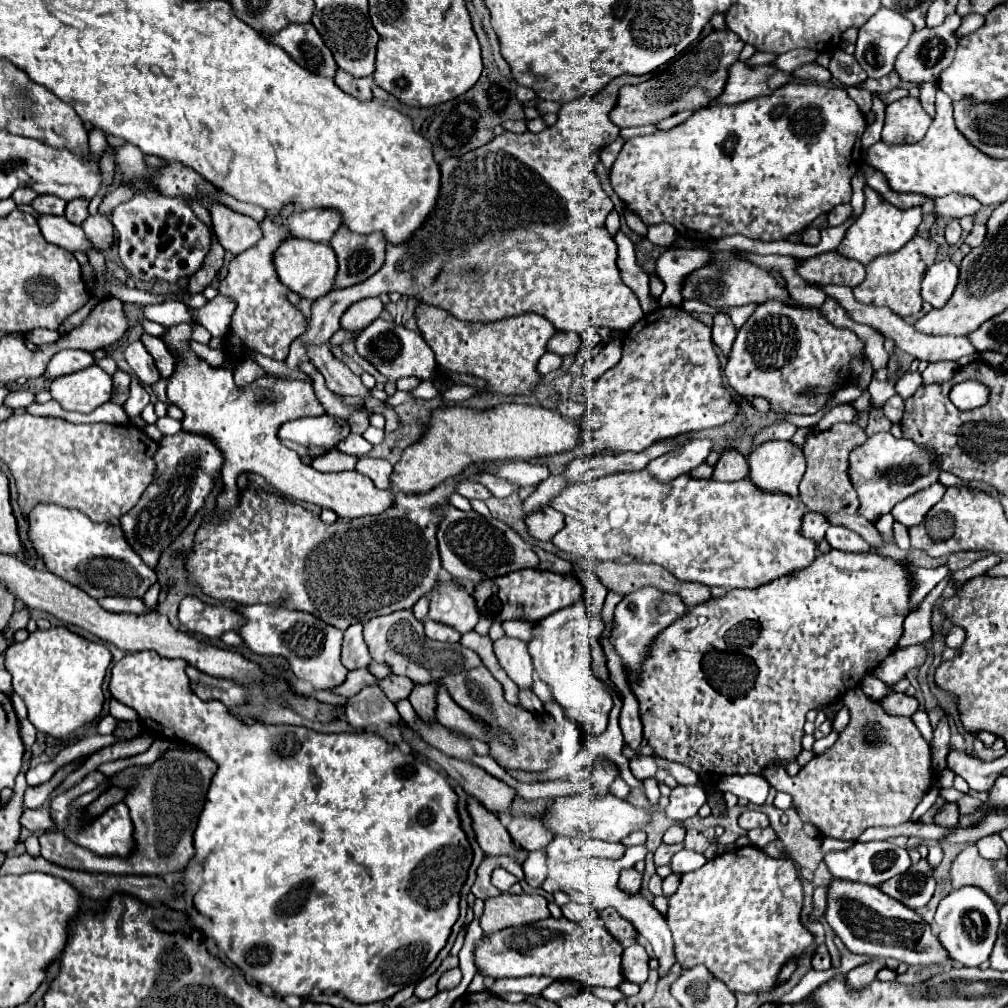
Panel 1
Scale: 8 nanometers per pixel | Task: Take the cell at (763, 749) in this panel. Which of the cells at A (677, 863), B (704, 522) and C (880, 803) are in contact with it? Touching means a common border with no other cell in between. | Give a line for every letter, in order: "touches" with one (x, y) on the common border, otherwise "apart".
A: apart
B: touches (774, 579)
C: touches (849, 690)

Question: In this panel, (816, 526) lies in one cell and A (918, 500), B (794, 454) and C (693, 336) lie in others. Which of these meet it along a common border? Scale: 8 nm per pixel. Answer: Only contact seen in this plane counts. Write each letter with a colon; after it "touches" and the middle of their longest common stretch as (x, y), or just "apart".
A: apart
B: apart
C: apart

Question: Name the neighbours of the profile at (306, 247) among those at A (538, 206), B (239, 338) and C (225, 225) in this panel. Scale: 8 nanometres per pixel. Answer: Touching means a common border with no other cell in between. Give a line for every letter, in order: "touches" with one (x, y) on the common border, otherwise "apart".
A: touches (324, 294)
B: touches (274, 265)
C: apart

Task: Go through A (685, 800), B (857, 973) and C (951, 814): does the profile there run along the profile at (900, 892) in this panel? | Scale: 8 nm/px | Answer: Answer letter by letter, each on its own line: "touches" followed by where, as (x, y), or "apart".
A: apart
B: apart
C: apart

